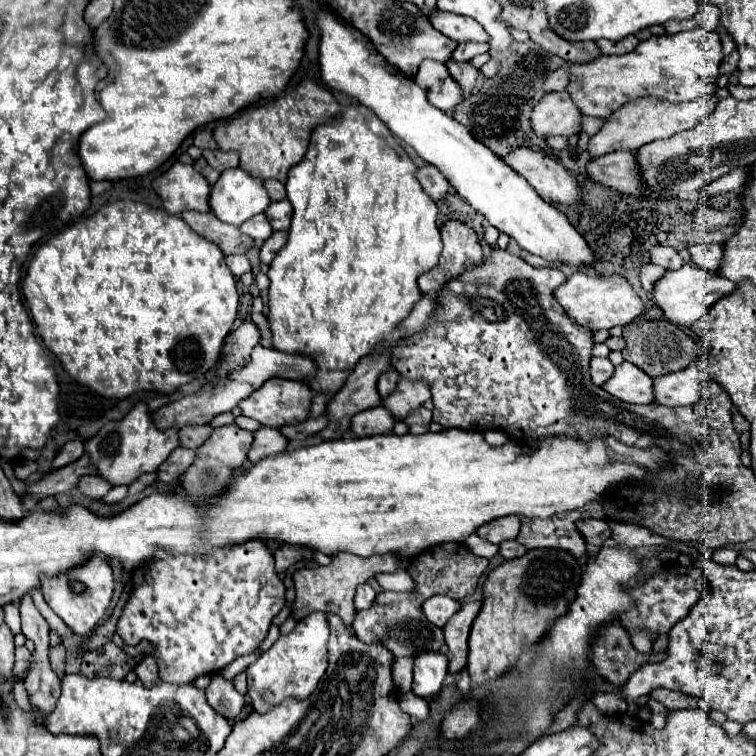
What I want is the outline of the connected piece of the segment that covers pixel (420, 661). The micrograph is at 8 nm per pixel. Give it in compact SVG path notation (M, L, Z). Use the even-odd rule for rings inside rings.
M422 653L414 659L412 691L418 697L438 695L448 673L448 659L444 653Z

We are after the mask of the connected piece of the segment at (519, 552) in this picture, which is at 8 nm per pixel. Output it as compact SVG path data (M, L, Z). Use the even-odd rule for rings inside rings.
M516 539L500 543L500 555L502 555L504 559L516 559L516 557L522 557L524 553L526 553L526 549L524 549Z

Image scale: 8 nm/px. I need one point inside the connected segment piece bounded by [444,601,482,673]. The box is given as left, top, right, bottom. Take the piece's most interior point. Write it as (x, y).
(456, 631)

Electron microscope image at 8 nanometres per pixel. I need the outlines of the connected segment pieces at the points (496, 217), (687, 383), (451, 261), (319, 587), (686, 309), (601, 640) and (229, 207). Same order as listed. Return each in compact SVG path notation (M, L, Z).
M316 11L316 17L320 29L320 73L328 87L368 105L378 117L382 117L396 137L412 145L424 161L438 167L460 197L482 213L498 231L508 233L528 253L564 265L590 265L594 261L584 237L568 223L568 219L556 207L546 203L522 175L514 173L514 169L510 169L498 155L478 143L462 123L430 105L426 93L412 77L394 69L380 53L370 53L364 43L360 43L330 13Z
M696 363L688 365L682 371L668 373L654 379L654 395L656 403L678 407L678 405L694 405L698 397L702 397L702 381L704 375Z
M448 221L442 227L442 255L440 263L418 277L422 293L438 293L448 281L460 277L464 269L484 261L484 249L478 235L460 221Z
M336 553L332 555L332 563L326 567L298 569L292 575L294 589L296 589L296 601L292 605L294 617L304 619L306 615L314 611L322 611L322 613L336 613L342 617L346 625L350 625L356 613L354 611L356 587L366 583L378 573L394 573L394 571L398 571L398 557L394 553L384 553L384 555L374 555L374 557L356 557L352 553Z
M686 263L676 271L666 271L666 275L654 285L654 301L658 303L658 307L664 311L666 319L670 319L676 325L694 325L696 321L700 321L710 307L714 307L722 297L730 295L736 289L736 283L714 273L706 273L702 271L698 265L694 263Z
M620 621L606 625L592 641L592 663L596 673L616 685L624 685L626 679L644 663L662 662L666 657L666 651L636 651L628 631L620 625Z
M242 167L228 169L212 185L212 213L230 225L242 225L250 217L264 213L270 205L268 191L260 177L246 173Z

